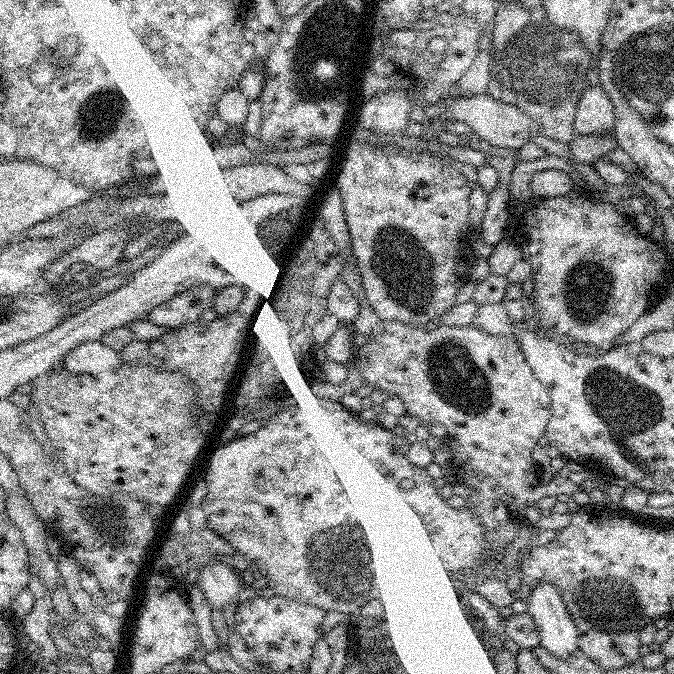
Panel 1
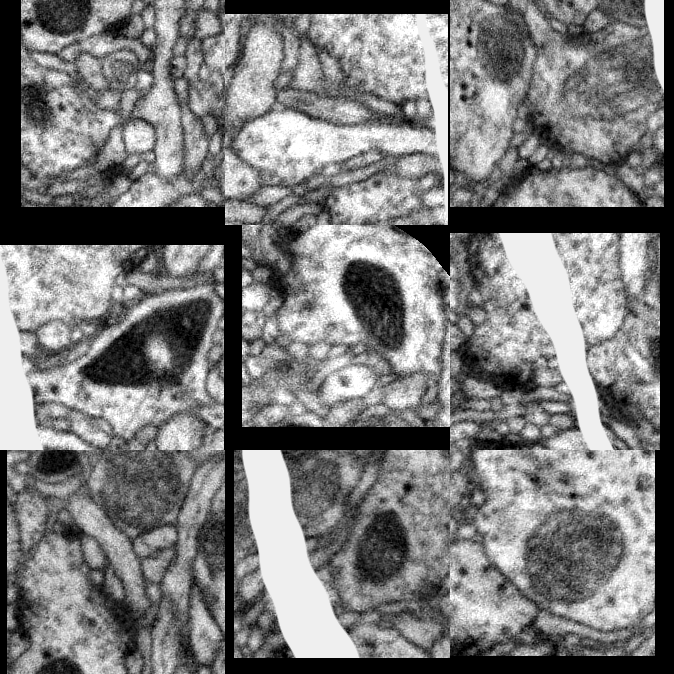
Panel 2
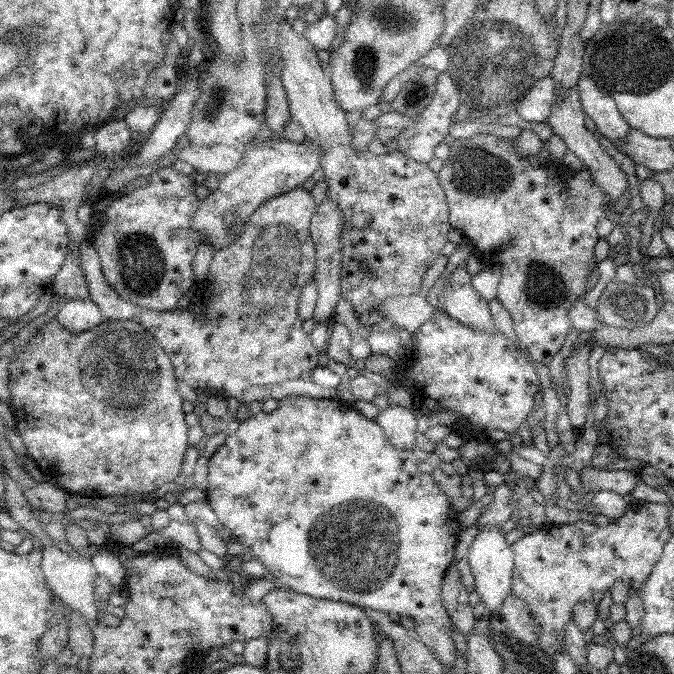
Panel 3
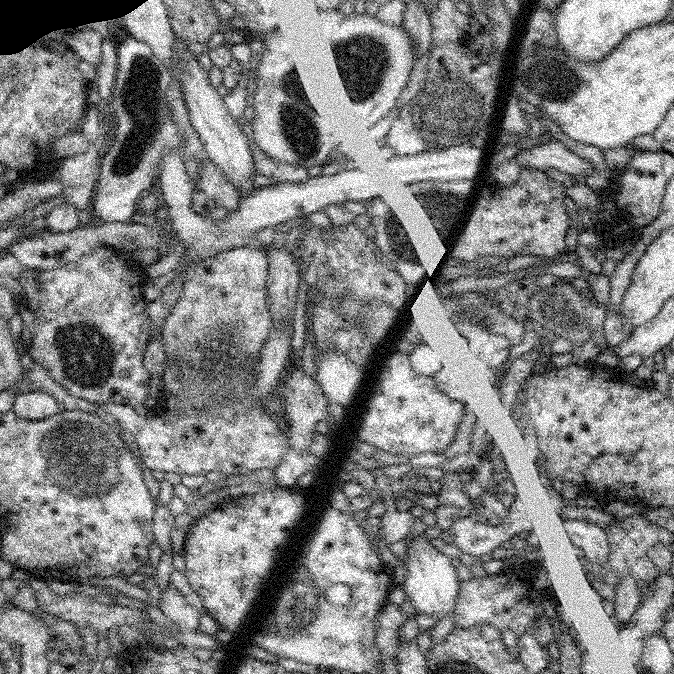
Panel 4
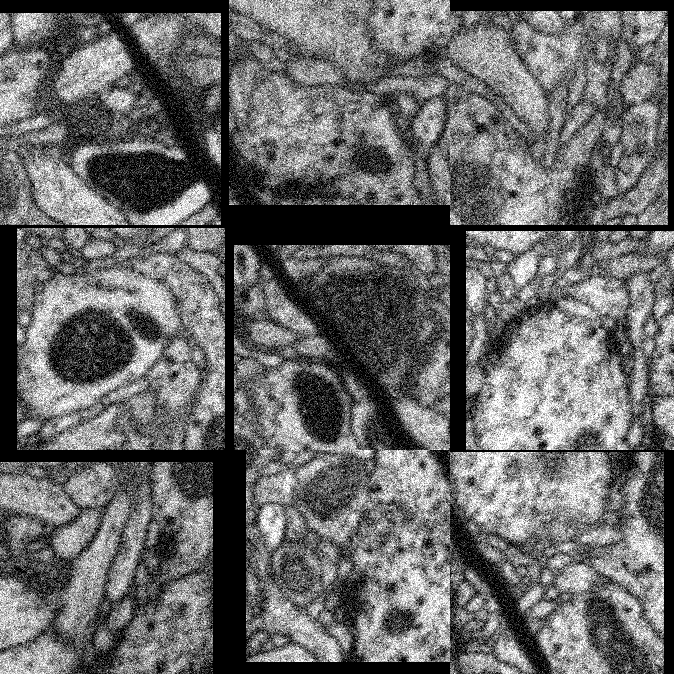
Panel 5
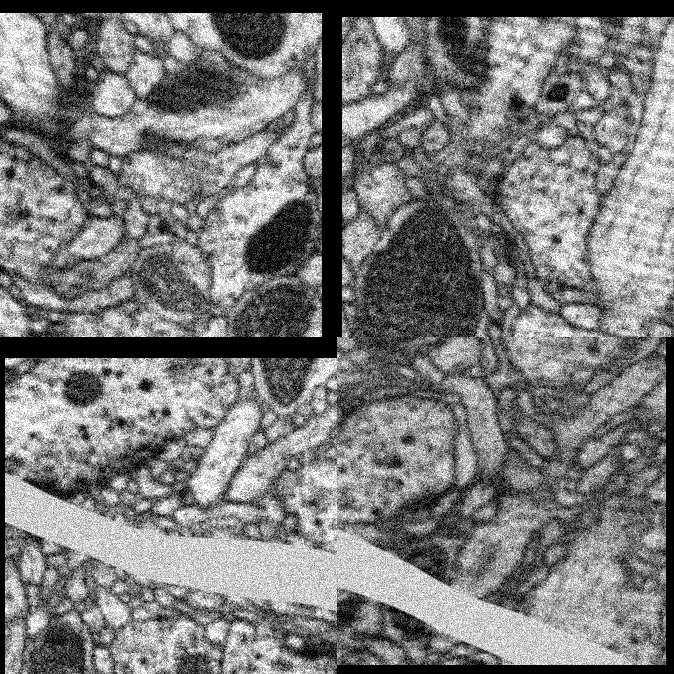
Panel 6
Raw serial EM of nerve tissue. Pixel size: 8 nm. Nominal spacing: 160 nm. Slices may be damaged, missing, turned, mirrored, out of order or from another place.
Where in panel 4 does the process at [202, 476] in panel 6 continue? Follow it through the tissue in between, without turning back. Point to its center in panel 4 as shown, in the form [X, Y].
[432, 587]

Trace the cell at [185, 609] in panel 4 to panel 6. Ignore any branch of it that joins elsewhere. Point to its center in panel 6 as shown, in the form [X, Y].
[476, 397]

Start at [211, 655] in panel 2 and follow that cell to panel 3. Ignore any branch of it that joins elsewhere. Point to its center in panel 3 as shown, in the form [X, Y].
[598, 104]

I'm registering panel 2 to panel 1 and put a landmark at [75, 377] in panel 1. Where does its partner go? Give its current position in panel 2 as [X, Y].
[466, 1]

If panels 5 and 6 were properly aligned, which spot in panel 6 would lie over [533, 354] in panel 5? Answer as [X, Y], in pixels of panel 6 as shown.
[411, 424]

